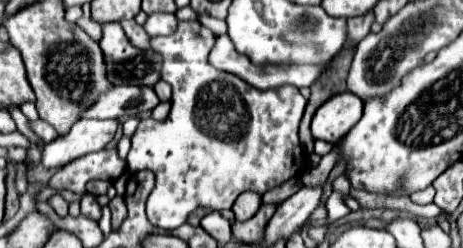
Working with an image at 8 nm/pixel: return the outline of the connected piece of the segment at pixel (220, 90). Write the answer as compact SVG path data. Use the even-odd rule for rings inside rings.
M196 20L178 22L176 32L170 36L150 38L150 48L162 56L162 80L172 86L172 110L162 124L138 126L128 152L128 170L152 170L156 174L156 186L146 202L146 214L154 226L164 230L182 226L198 208L210 208L214 212L230 210L242 192L252 190L264 194L306 168L306 156L298 140L298 126L306 98L294 86L282 86L282 90L258 90L242 82L238 76L216 70L208 64L208 54L214 44L216 34Z

